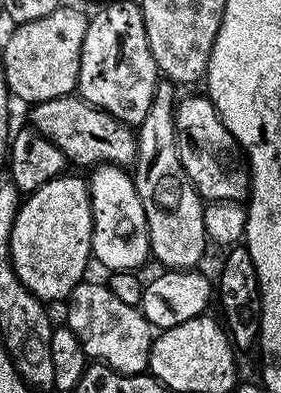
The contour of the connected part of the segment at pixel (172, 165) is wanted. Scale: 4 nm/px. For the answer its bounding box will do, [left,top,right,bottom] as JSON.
[133,80,209,270]

